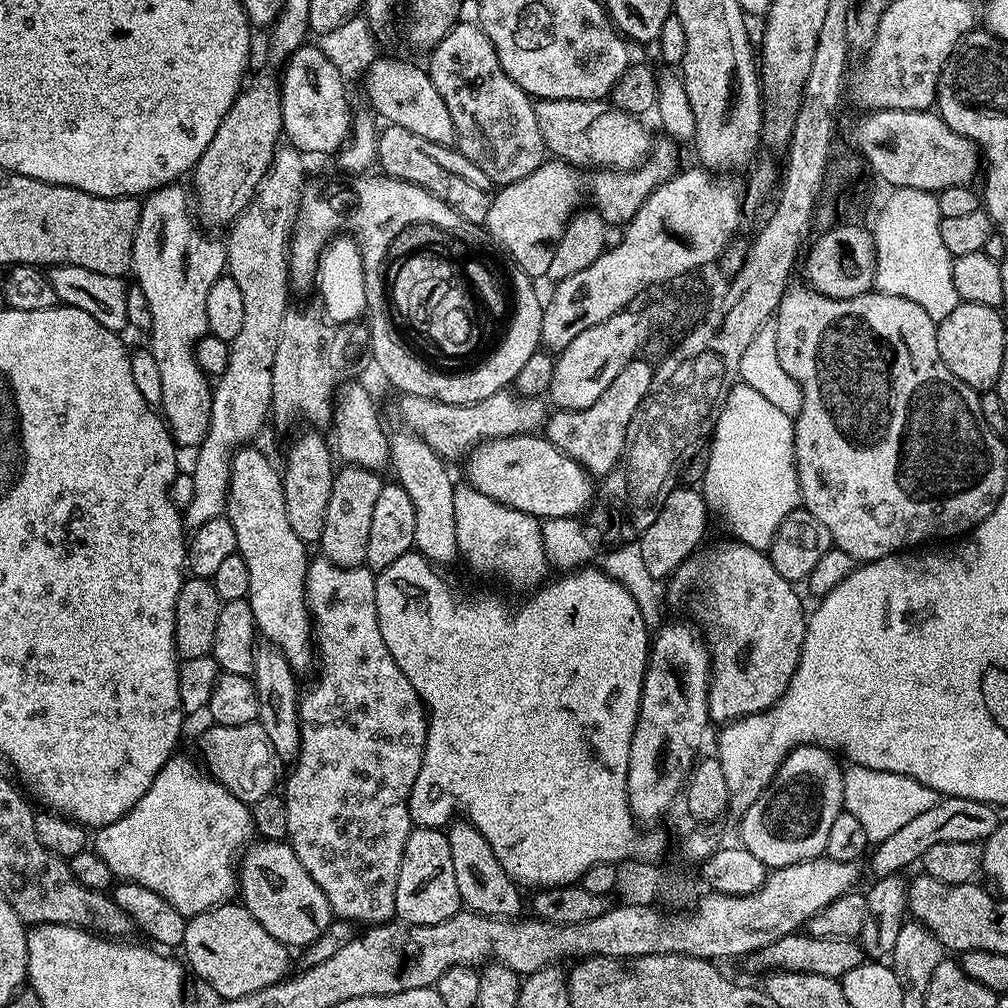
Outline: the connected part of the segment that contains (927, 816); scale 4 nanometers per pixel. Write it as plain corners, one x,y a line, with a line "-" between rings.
945,796
937,799
934,806
930,806
930,810
918,814
918,818
914,818
907,826
902,826
902,830
898,830
898,834
890,834
890,838
879,841
876,854
872,858
872,864
876,867
875,875
895,876
907,864
919,861
925,854
926,850
930,850
930,846
938,846
938,842
974,842
980,844
990,838
990,834
994,834
994,830
998,830
1002,812
999,807
991,804
983,804
982,802
974,802
966,798
958,798
957,796

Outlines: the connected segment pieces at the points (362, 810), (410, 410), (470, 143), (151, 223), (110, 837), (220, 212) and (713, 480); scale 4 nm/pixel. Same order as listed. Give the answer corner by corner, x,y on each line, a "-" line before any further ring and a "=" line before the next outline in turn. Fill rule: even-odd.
323,558
313,559
308,565
308,601
309,607
314,617
314,624
318,631
318,644
322,646
322,654
324,660
328,665
324,668
324,674
320,678
320,682
317,684
316,689
309,694
308,697
303,697
300,700
300,757
296,760
294,769
292,771
292,777
288,780
288,789
282,792
284,801
286,802
286,814
288,815
288,840
292,845
292,849
298,854
298,862
302,862
302,866
306,866
306,874
310,874
310,878
314,878
314,882
322,890
322,894
326,898
331,915
337,920
356,922
361,920
364,926
380,926
388,919
393,919
396,916
396,887
398,886
398,870
400,869
400,863
402,862
402,854
404,853
404,847
408,841
408,836
412,832
414,827
413,817
408,814
408,806
411,801
411,787
418,783
420,778
420,771
424,765
424,747
428,741
428,730
430,727
430,721
424,717
426,713
426,705
421,700
420,695
414,690
414,686
410,686
410,682
406,678
406,674
402,674
402,670
394,662
394,658
388,650
386,650
386,644
382,642
382,634
378,630
378,616
376,614
376,576
373,569
367,566
361,566
359,568
338,568
334,566
329,560
=
503,392
490,394
482,402
473,404
447,404
421,396
401,395
400,420
409,428
411,435
425,440
441,457
456,456
460,451
471,449
477,442
497,440
500,436
518,436
525,431
528,416
520,409
520,403
513,395
=
456,23
450,34
446,34
446,38
442,38
442,42
431,49
429,56
432,57
426,63
426,71
434,82
434,90
442,94
442,102
450,112
450,122
454,124
456,132
456,151
470,158
470,162
474,162
474,166
478,166
478,170
482,170
482,174
486,174
493,185
513,184
518,182
518,178
526,178
526,174
534,174
534,170
538,170
538,166
544,163
544,139
538,124
534,122
533,103
528,93
523,92
502,70
500,59
479,23
464,23
=
169,186
160,188
157,192
147,193
146,199
140,205
140,222
132,251
131,271
136,272
135,283
140,286
150,314
153,315
150,347
162,377
162,398
159,407
162,409
168,431
172,433
172,439
177,445
181,449
195,450
200,447
208,433
212,417
213,390
209,377
205,376
199,361
196,360
196,348
200,339
209,335
206,294
210,294
210,286
225,271
226,248
223,243
215,244
214,241
199,236
185,216
184,192
180,186
=
188,764
185,768
178,769
172,776
171,767
166,766
157,774
155,784
150,786
150,790
128,812
128,815
123,816
118,822
107,824
104,828
95,829
94,851
97,856
100,856
102,862
110,868
113,877
117,881
146,886
146,890
154,890
154,894
166,898
166,902
170,902
170,906
174,906
174,910
178,910
178,914
182,914
186,918
191,918
197,916
200,912
205,912
206,910
215,908
218,904
233,899
234,893
238,888
238,880
234,873
234,860
232,864
232,851
247,838
251,828
252,814
249,805
245,804
243,800
239,800
225,784
220,783
216,776
209,774
207,771
204,773
196,764
=
268,72
254,76
241,88
226,118
222,118
214,142
206,146
202,158
190,173
192,188
196,191
196,208
201,218
216,228
231,225
247,211
272,169
281,143
279,140
282,140
281,81
=
743,382
733,383
728,389
720,414
716,417
712,432
712,445
706,450
707,464
702,481
702,495
709,513
729,528
731,535
741,544
751,548
767,549
773,535
786,518
797,511
800,504
800,487
796,482
796,468
792,454
793,417
782,414
758,390

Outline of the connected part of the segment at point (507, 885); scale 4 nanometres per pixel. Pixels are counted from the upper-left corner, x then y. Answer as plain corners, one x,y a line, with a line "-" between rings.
456,818
451,821
453,824
449,828
446,828
446,835
450,842
450,858
454,862
454,882
458,882
458,894
460,895
461,905
465,909
480,913
482,916
493,918
519,917
521,915
521,889
518,887
516,881
509,878
506,870
502,870
502,866
490,846
490,842
476,829
476,825
468,818
458,819

